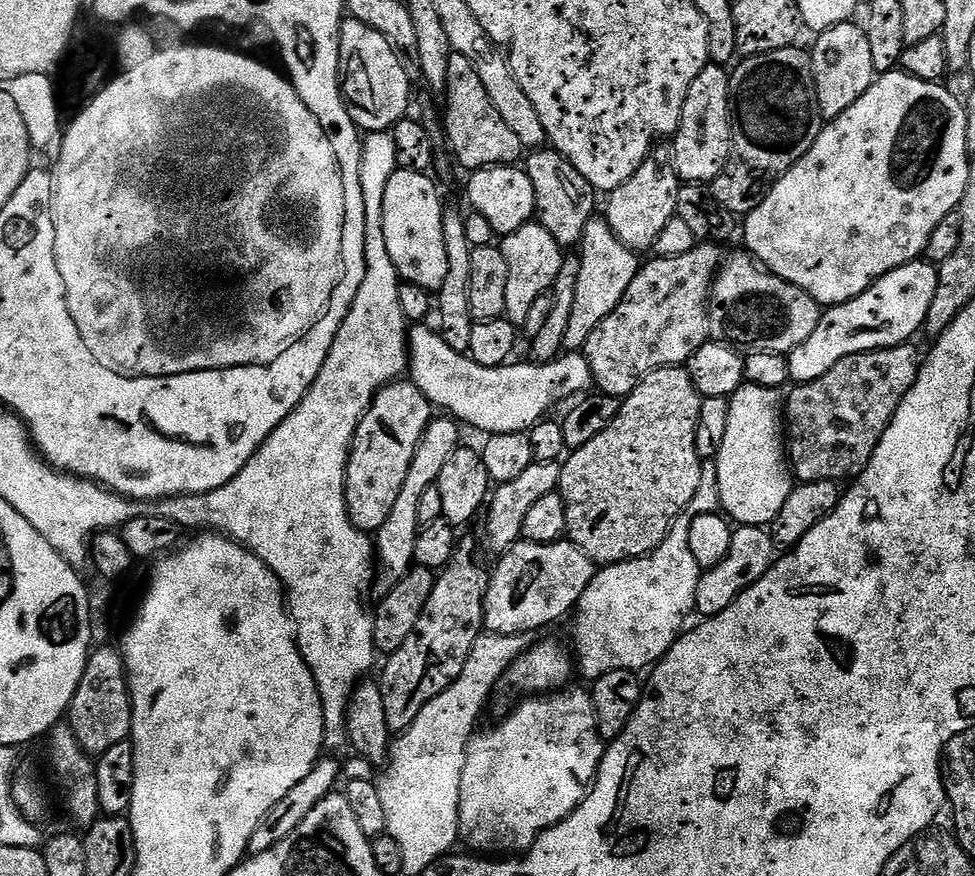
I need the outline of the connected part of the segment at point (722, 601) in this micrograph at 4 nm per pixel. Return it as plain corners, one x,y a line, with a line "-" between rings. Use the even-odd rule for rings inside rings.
745,524
737,527
730,538
730,550
726,550
726,558
718,562
718,566
701,571
698,590
696,591
695,611
707,618
722,614
726,606
730,606
758,578
762,578
772,568
778,556
778,546
772,541
772,533
764,526

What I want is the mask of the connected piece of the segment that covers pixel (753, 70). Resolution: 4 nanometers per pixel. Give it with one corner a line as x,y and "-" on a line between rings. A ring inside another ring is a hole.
793,46
743,57
728,77
728,105
732,115
732,152
726,166
710,182
710,191
722,207
730,210
733,216
743,218
764,201
765,192
786,174
786,170
790,170
790,166
807,154
825,126
814,86
811,55
805,49
803,52
800,46

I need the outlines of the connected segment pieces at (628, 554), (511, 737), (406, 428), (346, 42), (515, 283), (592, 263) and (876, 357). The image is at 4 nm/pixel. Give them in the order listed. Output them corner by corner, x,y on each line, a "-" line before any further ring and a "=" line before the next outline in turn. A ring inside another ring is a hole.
687,367
654,370
629,396
623,397
614,422
610,422
602,434
567,453
560,470
558,489
566,504
566,536
590,557
593,564
618,564
653,552
668,537
669,528
690,498
698,494
702,461
696,453
694,434
698,430
701,399
=
565,687
539,698
524,698
501,724
489,732
477,731
468,743
466,762
460,782
460,840
468,843
476,854
520,854
547,828
562,822
583,802
600,759
605,741
598,734
594,702
587,687
=
404,378
387,384
372,399
372,404
356,427
344,475
346,506
352,524
359,532
374,534
382,522
386,522
402,490
402,482
406,482
410,458
414,458
414,450
418,450
418,442
433,418
432,403
414,382
=
346,18
340,23
340,75
342,77
342,95
348,105
350,118
356,127
365,133
387,132
399,120
409,115
408,103
412,100
412,80
408,77
405,61
400,59
390,42
378,30
366,26
366,22
=
533,222
514,230
514,234
505,236
499,241
498,247
500,253
506,258
506,270
509,273
506,278
506,310
504,316
512,324
522,326
526,322
526,318
529,317
529,311
534,302
542,294
551,293
554,282
560,276
566,252
554,238
554,234
550,234
550,230
546,230
546,226
542,226
539,222
=
593,218
586,222
586,230
582,234
578,245
580,269
576,275
576,289
574,290
574,310
570,310
570,323
566,326
564,347
568,350
583,349
585,342
594,334
602,318
622,302
622,294
634,282
634,274
638,274
642,263
641,257
626,247
610,230
607,219
=
909,342
906,344
899,344
893,348
879,348
878,350
870,350
869,352
850,354
846,358
842,358
842,362
838,362
834,366
830,366
830,370
826,370
826,374
822,374
822,378
814,378
814,382
796,384
795,387
793,387
793,392
791,393
789,391
787,393
786,452
790,457
790,467
797,481
822,482
823,480
835,480
837,482
848,482
862,474
862,470
870,462
870,458
874,454
874,450
878,446
878,442
882,438
882,434
890,426
890,422
894,418
894,414
898,410
898,406
902,402
902,398
906,398
906,394
910,390
910,386
914,386
914,382
918,378
920,365
922,363
922,352
919,352
914,345
915,343

